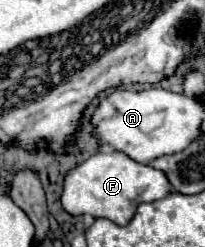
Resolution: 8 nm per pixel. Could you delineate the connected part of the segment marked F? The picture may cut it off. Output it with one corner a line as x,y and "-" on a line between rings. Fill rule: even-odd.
114,151
114,153
96,153
78,167
70,169
64,177
64,189
60,201
66,213
70,215
104,217
114,221
116,225
126,225
140,203
162,199
168,193
170,193
168,179
164,179
162,171
136,163
126,155

